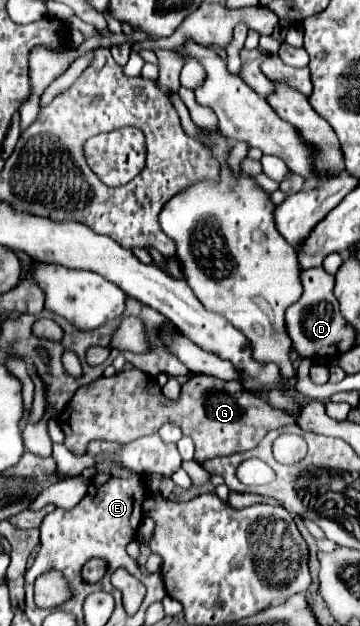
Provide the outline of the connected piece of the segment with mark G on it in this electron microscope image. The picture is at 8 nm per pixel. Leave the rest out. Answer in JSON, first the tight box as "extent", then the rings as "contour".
{"extent":[58,368,294,464],"contour":[[[128,368],[112,378],[102,376],[92,384],[82,386],[58,420],[66,436],[64,444],[74,456],[84,456],[88,452],[88,442],[92,440],[128,444],[140,436],[158,432],[166,422],[178,424],[184,436],[192,438],[196,446],[194,458],[202,464],[208,458],[252,450],[270,430],[294,424],[294,418],[284,414],[284,410],[268,406],[268,402],[256,398],[234,380],[226,382],[208,374],[192,374],[182,384],[180,398],[170,400],[162,394],[162,388],[152,380],[152,376],[138,368]]]}

